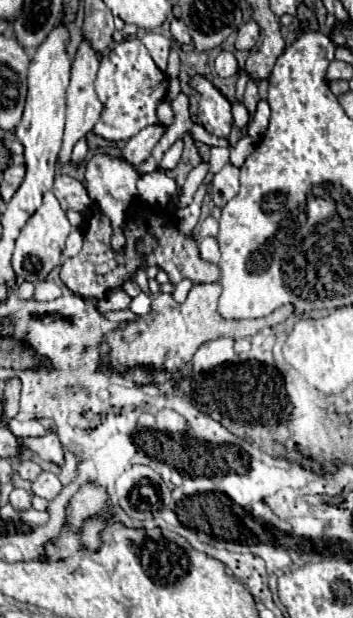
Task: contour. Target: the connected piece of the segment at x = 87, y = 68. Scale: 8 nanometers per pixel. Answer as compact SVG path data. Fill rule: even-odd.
M87 39L81 41L75 57L73 57L73 63L71 63L71 83L67 87L67 121L65 121L65 135L63 135L63 145L61 145L61 151L59 151L59 163L65 165L71 161L71 151L73 151L73 145L85 137L93 125L99 121L99 115L101 115L101 101L97 99L97 93L93 89L93 83L95 83L95 77L97 77L97 69L99 69L99 55L93 51L93 47L89 45Z

